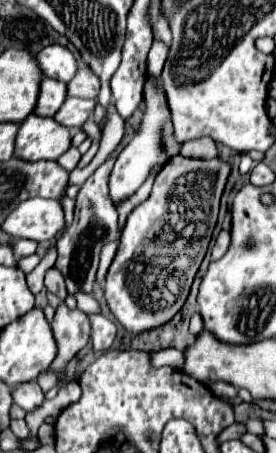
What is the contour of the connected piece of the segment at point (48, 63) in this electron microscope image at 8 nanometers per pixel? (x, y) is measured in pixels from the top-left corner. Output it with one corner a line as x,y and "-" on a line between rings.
52,44
52,46
42,48
36,54
36,60
38,60
44,76
56,78
56,80
62,80
62,82
72,80
76,70
78,70
74,54
60,44

